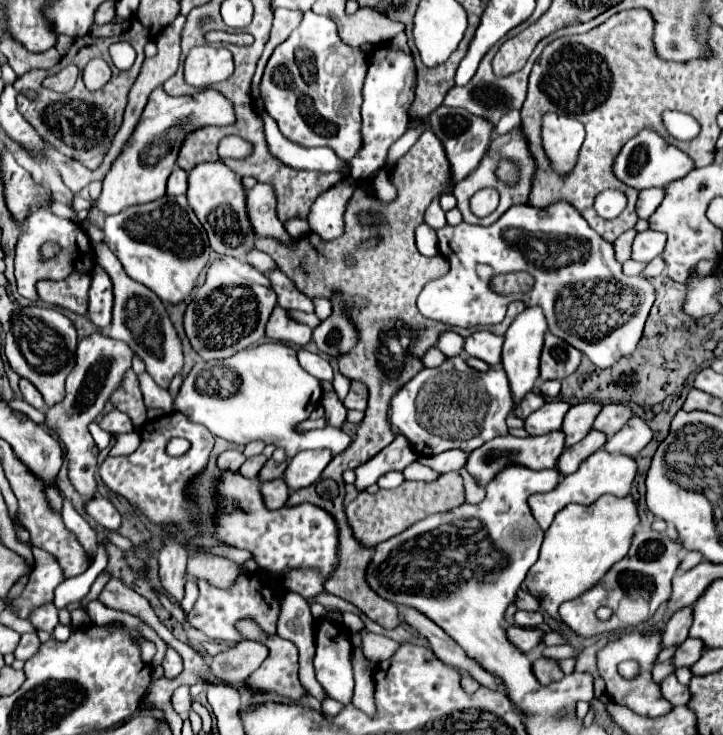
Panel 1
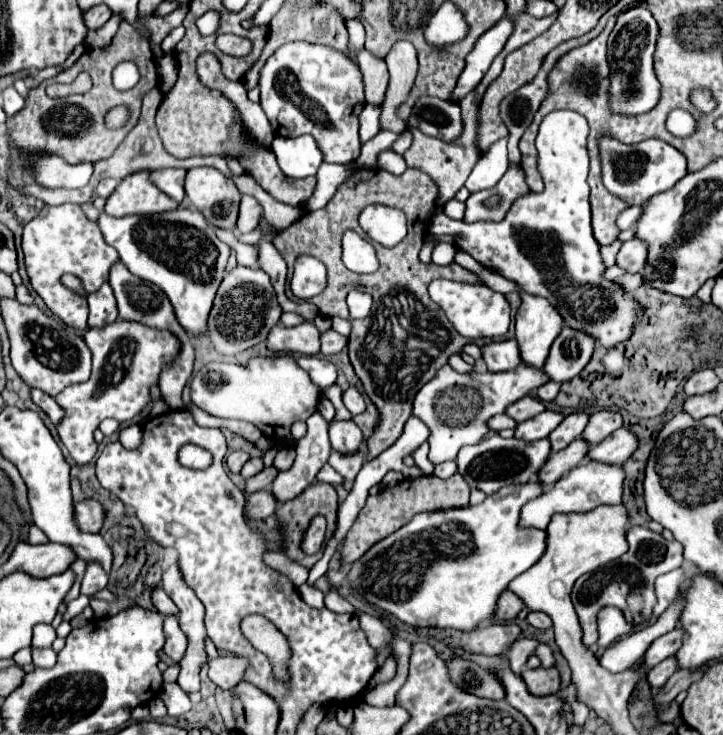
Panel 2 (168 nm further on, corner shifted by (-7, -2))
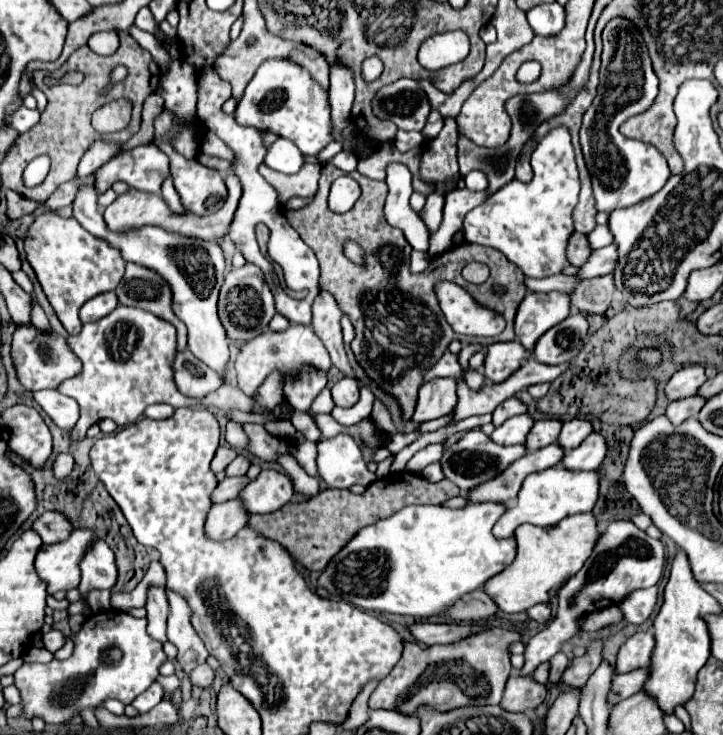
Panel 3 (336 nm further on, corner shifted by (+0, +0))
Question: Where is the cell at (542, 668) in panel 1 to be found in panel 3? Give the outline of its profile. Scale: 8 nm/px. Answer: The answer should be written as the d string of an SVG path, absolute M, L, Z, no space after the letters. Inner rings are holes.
M510 676L500 706L508 712L526 712L536 710L544 698L546 686L534 682L532 676Z

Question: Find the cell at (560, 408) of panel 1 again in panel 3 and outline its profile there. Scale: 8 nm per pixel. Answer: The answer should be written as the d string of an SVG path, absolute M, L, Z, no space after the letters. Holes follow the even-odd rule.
M520 414L516 418L510 418L502 426L494 428L494 432L490 434L492 442L504 444L504 446L508 446L508 444L524 444L526 434L530 432L532 424L534 424L534 420L528 414Z

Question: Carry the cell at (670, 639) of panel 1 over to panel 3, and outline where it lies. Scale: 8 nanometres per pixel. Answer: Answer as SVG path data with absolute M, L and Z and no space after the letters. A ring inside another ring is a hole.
M638 632L630 636L618 650L616 672L632 672L638 668L646 668L654 650L654 634L652 632Z

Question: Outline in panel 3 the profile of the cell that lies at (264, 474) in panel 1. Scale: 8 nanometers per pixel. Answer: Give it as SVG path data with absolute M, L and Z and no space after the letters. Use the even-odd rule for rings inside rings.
M238 476L238 478L224 478L222 482L218 482L216 490L212 492L212 502L228 502L238 498L240 490L248 484L246 476Z

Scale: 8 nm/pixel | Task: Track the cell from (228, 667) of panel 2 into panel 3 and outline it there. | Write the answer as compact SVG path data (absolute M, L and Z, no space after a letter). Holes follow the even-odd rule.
M200 664L196 666L192 672L190 672L190 682L192 686L200 686L200 688L206 688L210 686L214 680L214 670L208 666L208 664Z

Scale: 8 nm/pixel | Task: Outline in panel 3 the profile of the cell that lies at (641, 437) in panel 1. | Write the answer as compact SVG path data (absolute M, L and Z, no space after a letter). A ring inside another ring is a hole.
M590 434L578 448L568 450L562 458L566 470L596 470L606 456L606 442L600 434Z

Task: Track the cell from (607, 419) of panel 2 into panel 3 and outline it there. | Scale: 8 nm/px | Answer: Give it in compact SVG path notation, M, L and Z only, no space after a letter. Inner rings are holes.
M572 418L572 420L566 420L562 424L562 430L558 434L558 446L562 446L564 450L572 450L576 446L580 446L580 442L592 434L592 426L586 422L586 420L580 420L580 418Z

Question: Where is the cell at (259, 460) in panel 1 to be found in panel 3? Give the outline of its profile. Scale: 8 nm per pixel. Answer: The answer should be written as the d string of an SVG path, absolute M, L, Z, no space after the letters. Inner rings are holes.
M238 456L226 466L226 476L244 476L248 468L250 468L250 460L246 456Z

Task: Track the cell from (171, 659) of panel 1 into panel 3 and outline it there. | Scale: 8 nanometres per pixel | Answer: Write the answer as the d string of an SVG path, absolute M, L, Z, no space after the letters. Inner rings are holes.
M150 586L146 598L148 610L148 634L160 642L166 642L166 618L168 618L168 598L164 586Z

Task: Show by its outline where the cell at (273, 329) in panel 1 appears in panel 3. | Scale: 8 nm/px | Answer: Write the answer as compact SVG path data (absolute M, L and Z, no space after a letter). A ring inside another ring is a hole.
M290 324L284 332L264 332L252 340L248 340L242 348L240 354L236 358L236 374L238 374L238 388L246 394L246 396L256 396L258 388L262 386L262 382L276 370L282 380L286 380L286 376L296 376L300 374L302 368L312 366L316 370L330 370L330 356L328 350L324 348L322 340L314 334L314 330L310 326L304 324Z

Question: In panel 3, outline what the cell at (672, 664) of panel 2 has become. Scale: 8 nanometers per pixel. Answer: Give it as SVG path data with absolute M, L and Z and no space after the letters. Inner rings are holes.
M640 668L640 670L634 670L634 672L628 672L628 674L614 674L612 678L612 688L608 692L608 704L614 706L618 704L620 700L624 698L630 698L632 694L640 692L644 682L648 678L648 670L646 668Z

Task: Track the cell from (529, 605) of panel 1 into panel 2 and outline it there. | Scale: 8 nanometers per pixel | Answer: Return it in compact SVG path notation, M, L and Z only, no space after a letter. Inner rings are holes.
M505 590L503 596L499 598L499 608L497 608L495 618L499 618L499 620L513 620L513 618L517 618L517 614L523 608L525 608L523 600L519 600L519 596L515 596L511 590Z

